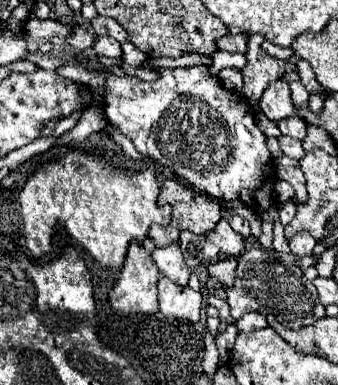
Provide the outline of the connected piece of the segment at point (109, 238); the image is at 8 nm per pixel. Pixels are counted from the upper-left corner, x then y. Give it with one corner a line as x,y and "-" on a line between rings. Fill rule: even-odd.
69,152
59,160
47,162
43,166
39,166
35,170
33,176
29,176
27,184
23,186
19,200
21,200
21,216
25,222
25,240
27,240
27,248
33,256
41,256
47,254
51,248
51,236
53,236
53,228
57,224
67,228
67,234
77,240
103,268
109,270
121,270
123,268
123,260
129,248
129,242
139,242
143,244
143,240
149,234
151,224
161,224
167,226
171,216
167,210
161,210
157,206
157,194
159,194
159,182
155,176
153,168
141,170
141,172
123,172
119,166
115,168
113,164
93,158
91,154
83,154
83,152

